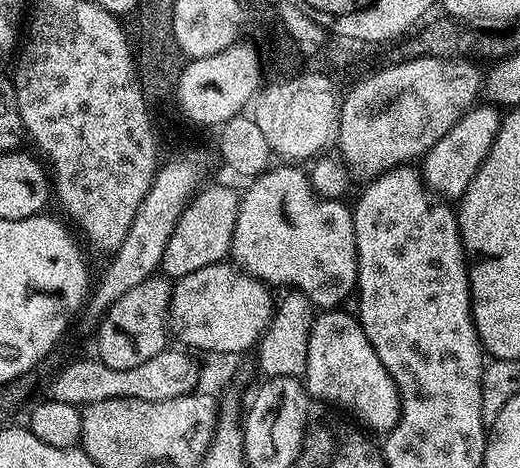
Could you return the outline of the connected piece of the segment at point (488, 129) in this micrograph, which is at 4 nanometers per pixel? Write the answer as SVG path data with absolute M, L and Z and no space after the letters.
M488 103L474 104L469 112L464 113L455 123L455 127L451 127L451 131L447 131L447 135L443 135L443 139L439 139L439 143L431 146L425 156L420 158L419 168L425 188L446 202L460 202L467 187L471 187L471 179L475 179L479 167L487 159L491 143L495 143L502 116L500 108Z

